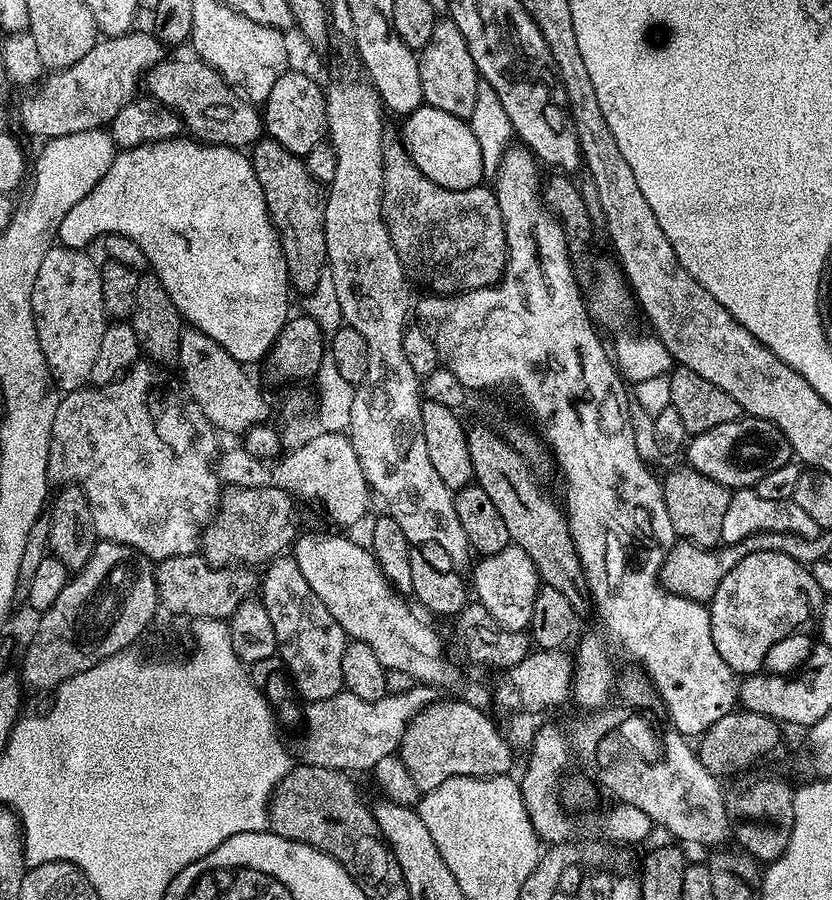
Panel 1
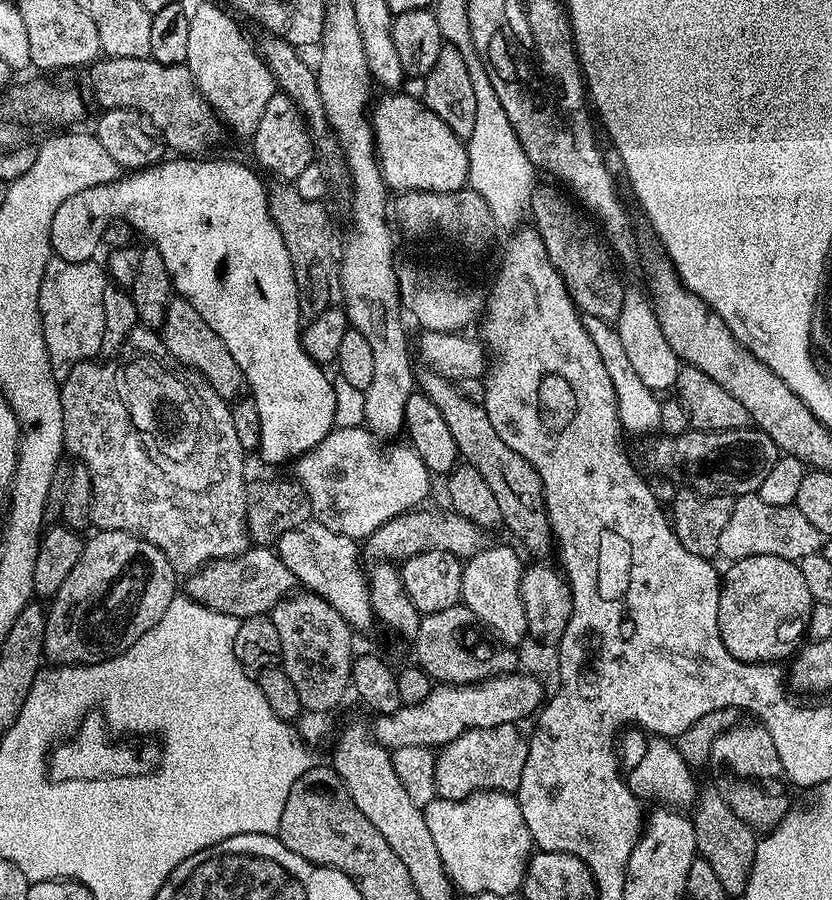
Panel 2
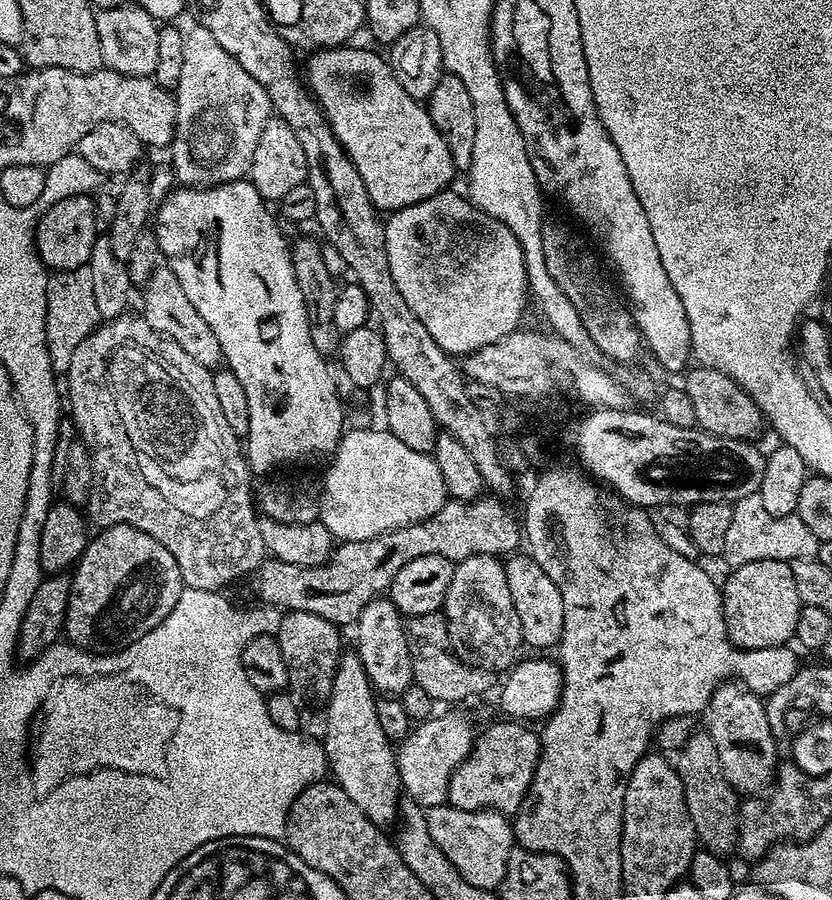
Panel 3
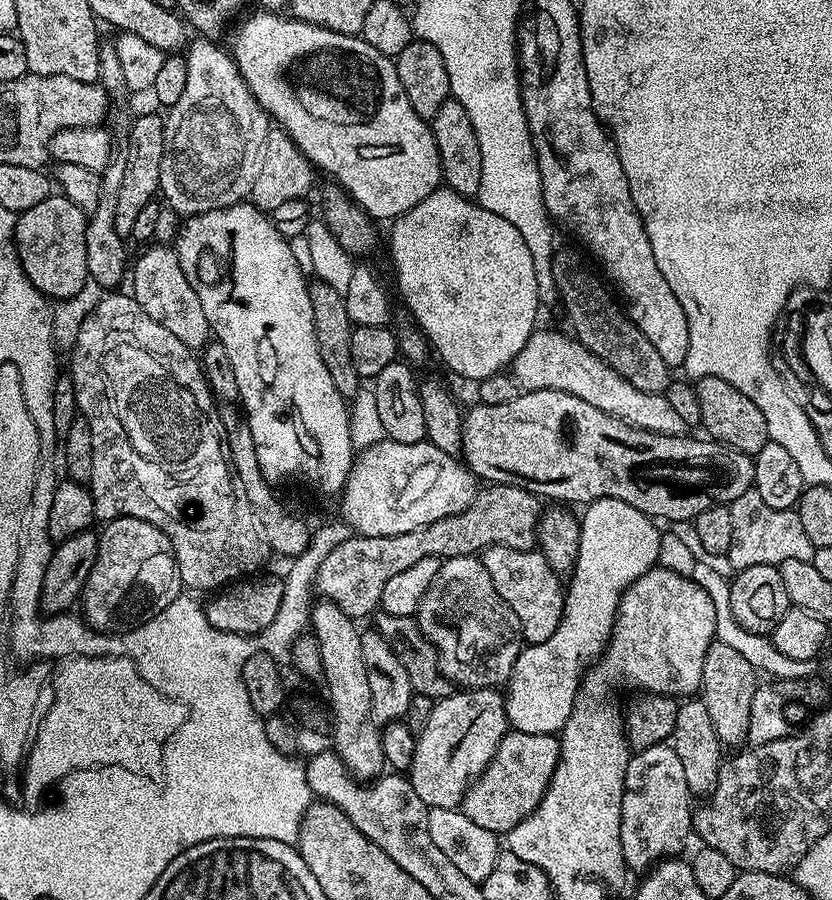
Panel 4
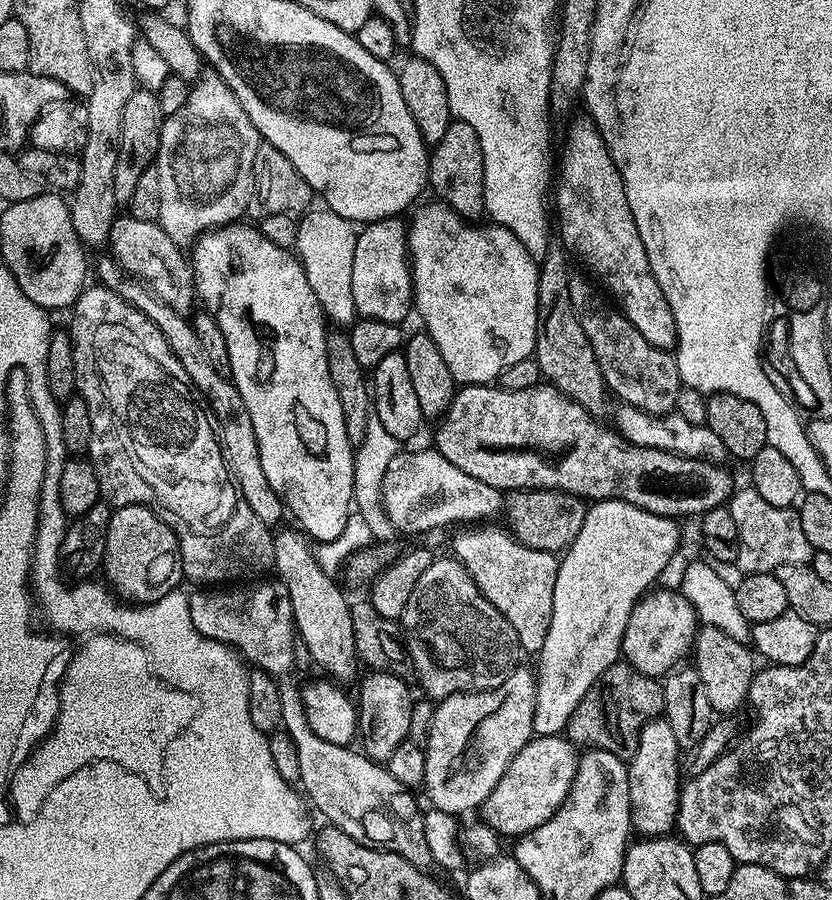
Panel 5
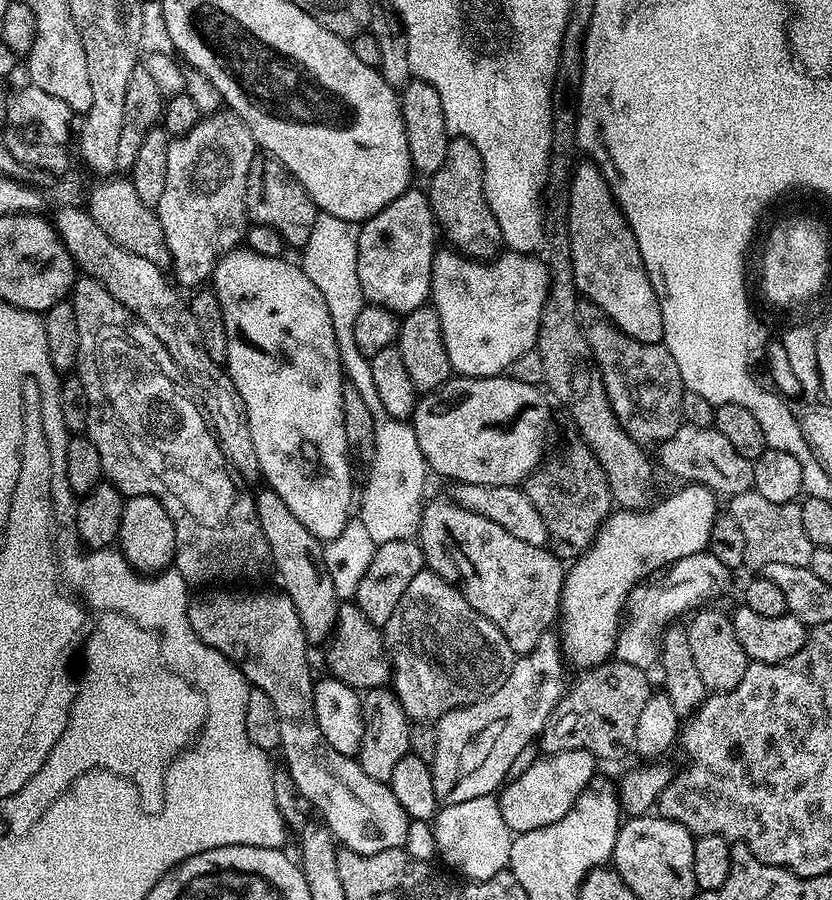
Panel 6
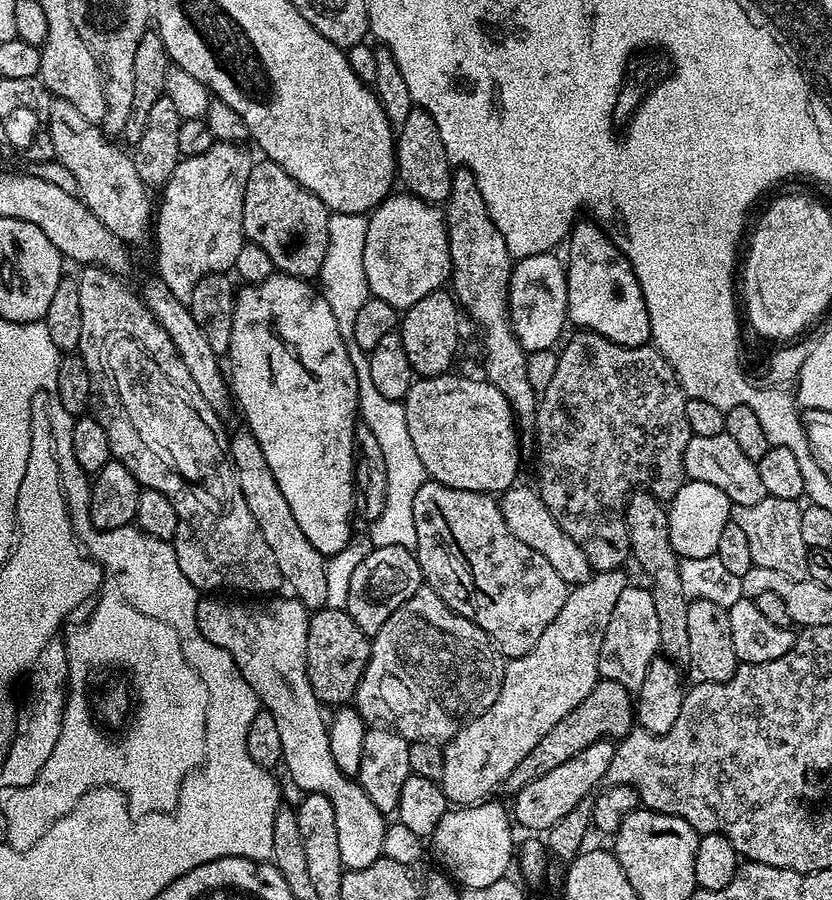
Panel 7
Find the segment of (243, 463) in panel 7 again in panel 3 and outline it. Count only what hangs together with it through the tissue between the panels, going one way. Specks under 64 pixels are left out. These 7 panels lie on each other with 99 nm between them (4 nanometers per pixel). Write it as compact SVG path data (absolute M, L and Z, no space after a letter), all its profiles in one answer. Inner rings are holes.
M345 651L334 674L332 695L326 701L328 717L324 720L322 735L324 753L331 779L346 790L346 794L350 794L350 802L354 802L354 806L358 806L370 822L388 826L392 819L392 822L397 819L402 789L396 765L396 748L388 739L386 730L382 730L382 722L378 722L377 703L377 693L360 657L355 651Z

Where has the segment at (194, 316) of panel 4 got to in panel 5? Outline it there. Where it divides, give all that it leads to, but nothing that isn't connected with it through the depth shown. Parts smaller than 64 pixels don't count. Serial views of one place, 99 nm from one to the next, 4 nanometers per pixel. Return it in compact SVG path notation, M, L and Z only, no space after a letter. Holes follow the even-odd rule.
M127 214L117 215L112 221L110 252L125 273L139 278L148 285L152 293L174 310L191 313L192 300L197 299L196 281L192 275L192 265L185 249L166 234L157 222L138 222L138 218Z

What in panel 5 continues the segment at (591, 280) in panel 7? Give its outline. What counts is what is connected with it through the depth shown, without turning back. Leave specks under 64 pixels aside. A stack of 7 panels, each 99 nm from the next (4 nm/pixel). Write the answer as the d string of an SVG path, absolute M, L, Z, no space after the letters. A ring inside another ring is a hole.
M583 119L569 126L568 145L560 152L560 185L556 188L559 239L609 293L612 291L620 299L620 311L632 323L634 330L650 342L650 346L675 349L674 314L670 310L670 302L666 302L666 294L662 294L662 286L658 286L650 270L650 258L646 258L642 234L638 234L634 214L630 214L630 202L626 202L622 174L618 174L618 166L614 166L610 150L606 150L606 142L602 142L596 125L591 119Z

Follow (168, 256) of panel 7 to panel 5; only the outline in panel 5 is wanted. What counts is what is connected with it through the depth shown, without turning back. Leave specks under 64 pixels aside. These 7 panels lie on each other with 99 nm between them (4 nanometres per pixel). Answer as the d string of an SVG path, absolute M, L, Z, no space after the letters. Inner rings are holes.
M205 71L190 89L188 104L173 116L164 117L154 161L162 190L162 210L158 223L181 246L191 246L204 233L211 232L213 228L223 228L226 224L237 223L247 213L252 197L254 154L258 154L258 146L262 143L246 110L242 110L238 98L234 98L230 86L226 86L217 72Z

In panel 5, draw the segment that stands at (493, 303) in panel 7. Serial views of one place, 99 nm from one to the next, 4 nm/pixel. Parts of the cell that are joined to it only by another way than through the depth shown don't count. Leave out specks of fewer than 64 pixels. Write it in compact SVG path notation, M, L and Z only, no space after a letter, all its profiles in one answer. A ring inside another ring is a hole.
M453 119L442 142L436 144L430 152L428 182L431 191L436 191L435 199L451 207L466 221L476 222L479 216L485 215L483 163L482 142L478 142L474 126L458 119Z

